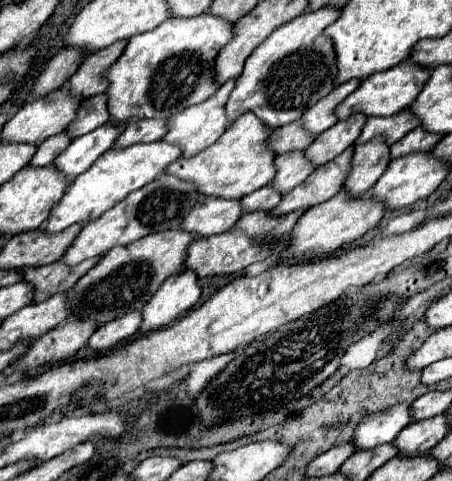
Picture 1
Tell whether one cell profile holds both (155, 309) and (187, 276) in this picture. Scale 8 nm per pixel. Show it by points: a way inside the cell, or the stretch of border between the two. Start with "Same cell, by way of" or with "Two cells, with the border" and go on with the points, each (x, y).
Same cell, by way of (155, 307)

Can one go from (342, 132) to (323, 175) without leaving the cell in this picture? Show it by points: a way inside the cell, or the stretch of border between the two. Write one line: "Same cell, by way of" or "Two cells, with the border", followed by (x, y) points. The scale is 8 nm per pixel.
Two cells, with the border (315, 169), (318, 166), (322, 166), (322, 164), (326, 164), (326, 162), (331, 162), (349, 147), (353, 147)

